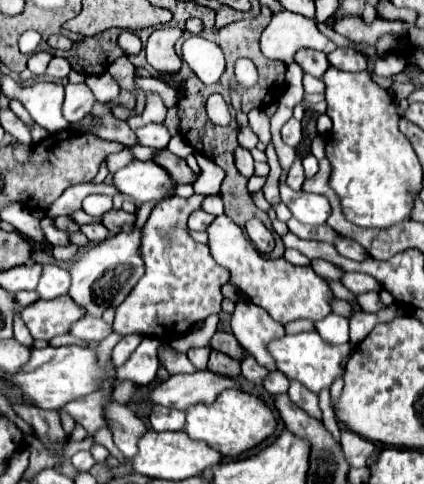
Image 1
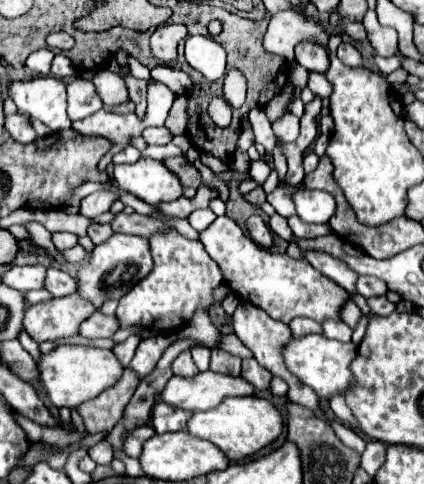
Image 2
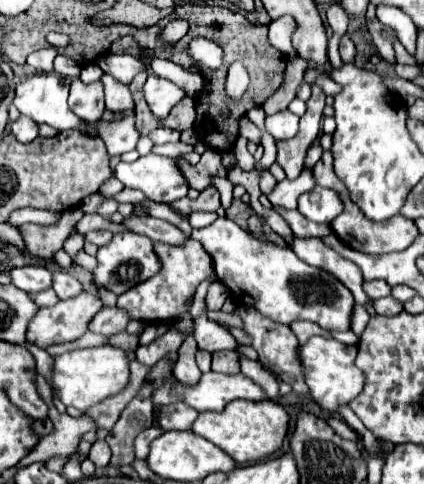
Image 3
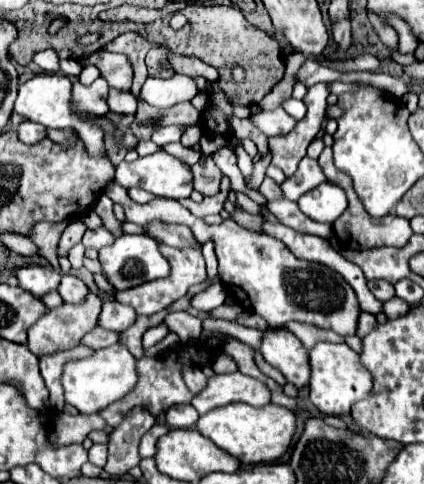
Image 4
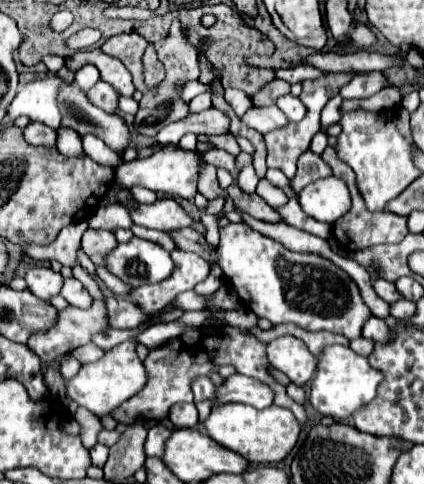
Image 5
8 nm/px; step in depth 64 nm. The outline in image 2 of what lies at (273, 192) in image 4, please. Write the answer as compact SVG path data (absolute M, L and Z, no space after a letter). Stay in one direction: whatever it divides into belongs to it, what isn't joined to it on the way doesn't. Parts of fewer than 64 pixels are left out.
M256 160L256 162L252 162L250 176L252 176L256 182L264 184L264 180L268 178L268 174L270 174L270 168L268 168L268 164L266 164L264 160Z

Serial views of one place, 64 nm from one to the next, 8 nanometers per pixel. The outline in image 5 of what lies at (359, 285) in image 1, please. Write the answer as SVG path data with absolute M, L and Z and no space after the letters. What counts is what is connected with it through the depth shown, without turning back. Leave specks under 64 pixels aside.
M374 280L372 286L374 286L376 294L378 294L382 300L386 300L388 304L392 304L392 302L396 302L396 300L400 298L400 294L398 294L398 290L396 290L396 286L394 286L392 282L386 282L386 280Z

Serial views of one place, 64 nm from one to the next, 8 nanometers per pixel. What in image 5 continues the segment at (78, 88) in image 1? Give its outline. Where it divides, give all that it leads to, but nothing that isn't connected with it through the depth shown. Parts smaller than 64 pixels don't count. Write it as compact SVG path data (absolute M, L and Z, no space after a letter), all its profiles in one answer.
M100 80L100 82L96 82L90 90L86 90L84 92L86 96L88 96L88 100L90 100L90 104L94 104L96 108L100 108L100 110L104 110L104 112L116 112L116 108L118 108L118 92L108 84L108 82L104 82L104 80Z

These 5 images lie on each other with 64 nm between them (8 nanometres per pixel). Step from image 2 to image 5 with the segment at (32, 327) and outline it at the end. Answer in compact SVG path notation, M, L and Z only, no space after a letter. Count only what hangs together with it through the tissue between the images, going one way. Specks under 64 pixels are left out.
M96 298L86 310L76 306L60 310L52 328L38 330L28 338L28 348L32 348L42 362L50 362L60 354L88 344L92 334L102 328L106 328L106 306L104 300Z

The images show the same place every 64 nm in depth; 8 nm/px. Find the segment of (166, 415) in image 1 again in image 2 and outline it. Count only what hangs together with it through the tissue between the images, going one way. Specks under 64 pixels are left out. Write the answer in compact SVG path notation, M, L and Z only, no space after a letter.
M156 402L152 408L152 428L162 434L162 432L176 432L176 430L186 430L186 422L192 412L172 408L164 402Z

